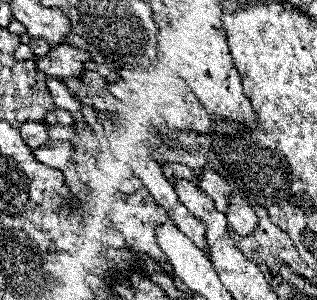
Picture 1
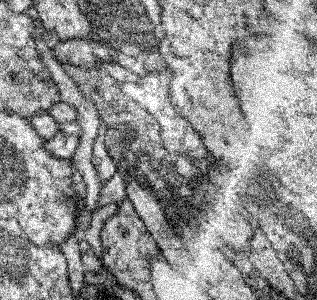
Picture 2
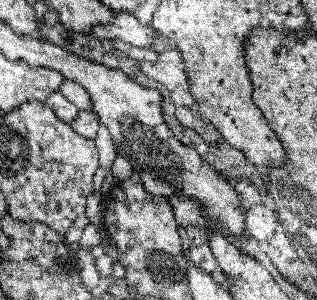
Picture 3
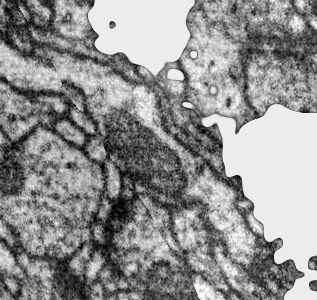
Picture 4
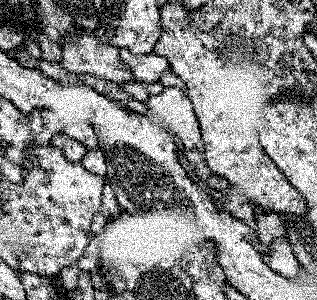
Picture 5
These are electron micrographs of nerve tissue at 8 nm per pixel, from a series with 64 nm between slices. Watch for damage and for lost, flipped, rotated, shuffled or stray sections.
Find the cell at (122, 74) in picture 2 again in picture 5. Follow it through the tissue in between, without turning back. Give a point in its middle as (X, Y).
(140, 91)

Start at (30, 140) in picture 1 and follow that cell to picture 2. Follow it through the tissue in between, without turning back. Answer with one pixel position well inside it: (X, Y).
(47, 127)

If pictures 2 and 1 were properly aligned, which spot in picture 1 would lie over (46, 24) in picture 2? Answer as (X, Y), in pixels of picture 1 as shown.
(36, 35)

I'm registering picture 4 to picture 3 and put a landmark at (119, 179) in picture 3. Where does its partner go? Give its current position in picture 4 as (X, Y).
(124, 200)

